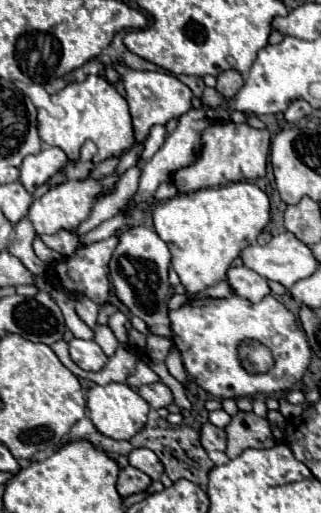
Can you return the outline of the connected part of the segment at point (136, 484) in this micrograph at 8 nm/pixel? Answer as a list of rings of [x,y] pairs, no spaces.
[[[127,465],[125,469],[121,469],[119,473],[119,481],[117,481],[117,491],[121,497],[133,495],[133,493],[141,493],[151,485],[151,477],[131,465]]]

